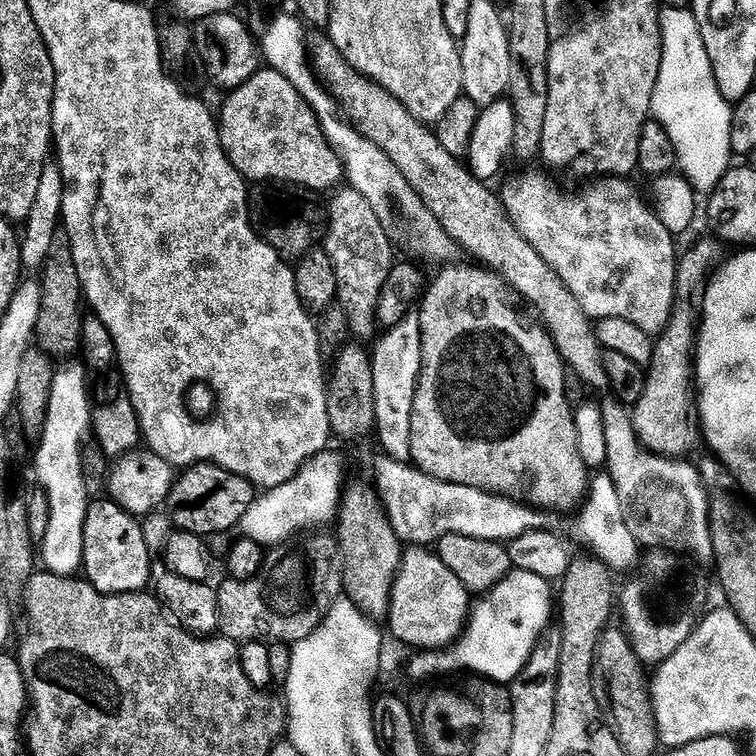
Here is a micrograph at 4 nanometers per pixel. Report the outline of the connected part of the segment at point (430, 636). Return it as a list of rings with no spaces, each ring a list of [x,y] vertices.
[[[409,547],[392,587],[386,625],[394,639],[416,648],[412,650],[444,650],[461,639],[462,629],[470,619],[468,599],[468,588],[443,564],[435,551],[427,547]]]

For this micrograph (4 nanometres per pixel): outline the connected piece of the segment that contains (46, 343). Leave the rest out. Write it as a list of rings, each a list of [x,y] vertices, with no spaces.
[[[53,234],[48,238],[48,246],[44,251],[44,259],[41,261],[37,281],[40,286],[39,312],[36,316],[34,330],[31,332],[31,343],[46,358],[64,356],[68,351],[73,351],[76,342],[78,297],[75,278],[72,276],[68,261],[68,251],[59,235]]]

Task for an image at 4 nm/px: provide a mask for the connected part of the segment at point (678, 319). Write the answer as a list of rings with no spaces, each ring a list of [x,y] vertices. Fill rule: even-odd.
[[[692,284],[675,285],[674,303],[668,325],[655,337],[652,360],[645,375],[645,388],[631,413],[637,438],[659,456],[684,458],[696,448],[702,432],[694,415],[694,357],[698,335],[698,288]]]

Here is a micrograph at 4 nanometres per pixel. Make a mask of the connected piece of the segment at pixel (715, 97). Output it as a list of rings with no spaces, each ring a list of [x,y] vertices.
[[[664,8],[660,13],[660,33],[662,66],[652,95],[652,116],[670,134],[683,177],[697,193],[711,194],[734,164],[730,142],[733,105],[718,90],[710,54],[706,54],[701,28],[691,9]]]

